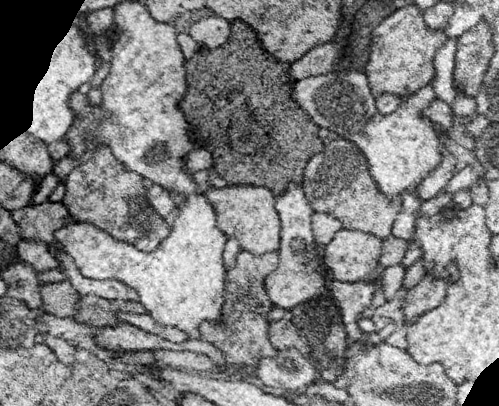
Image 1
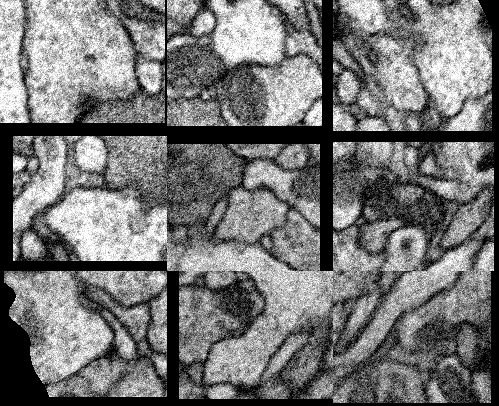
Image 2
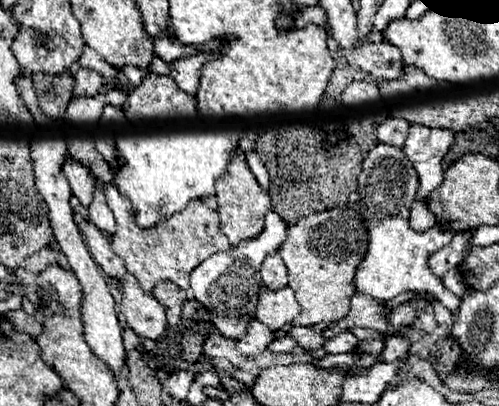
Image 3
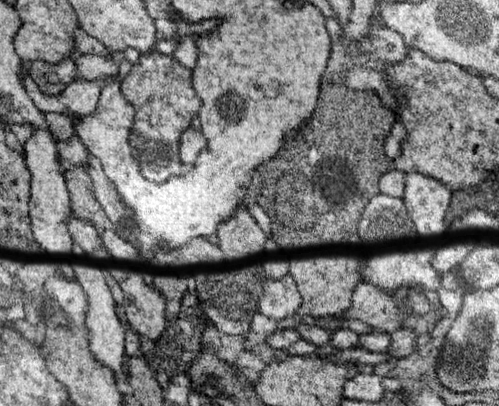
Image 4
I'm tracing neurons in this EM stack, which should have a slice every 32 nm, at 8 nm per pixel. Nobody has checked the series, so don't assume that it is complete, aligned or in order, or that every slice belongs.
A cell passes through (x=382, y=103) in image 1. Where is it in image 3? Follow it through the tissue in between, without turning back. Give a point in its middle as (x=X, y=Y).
(x=419, y=219)

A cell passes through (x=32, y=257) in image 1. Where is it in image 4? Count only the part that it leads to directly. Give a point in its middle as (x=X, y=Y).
(x=89, y=68)

